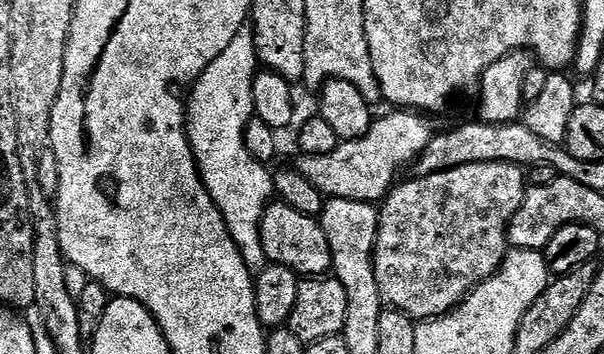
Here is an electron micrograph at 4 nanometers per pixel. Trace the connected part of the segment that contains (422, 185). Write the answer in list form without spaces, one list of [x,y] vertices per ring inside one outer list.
[[[481,163],[410,178],[406,183],[398,182],[380,204],[373,268],[382,304],[424,321],[454,311],[478,283],[487,281],[503,265],[511,250],[509,219],[523,205],[527,175],[515,164]]]

